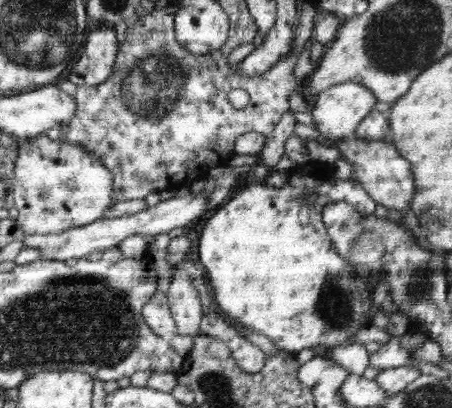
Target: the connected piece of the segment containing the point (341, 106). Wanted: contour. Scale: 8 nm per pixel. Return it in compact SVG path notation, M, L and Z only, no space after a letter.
M348 81L334 84L334 86L326 88L324 92L320 92L313 104L312 116L316 124L315 129L324 138L337 142L351 138L362 119L374 110L378 102L371 90L360 83Z

